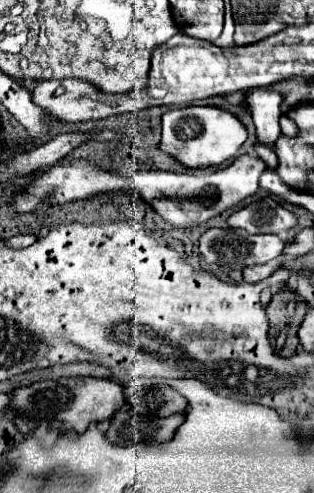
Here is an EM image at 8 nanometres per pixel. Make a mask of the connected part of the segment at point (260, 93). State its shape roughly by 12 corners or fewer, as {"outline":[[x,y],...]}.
{"outline":[[263,87],[247,89],[247,111],[257,139],[273,149],[283,95]]}

